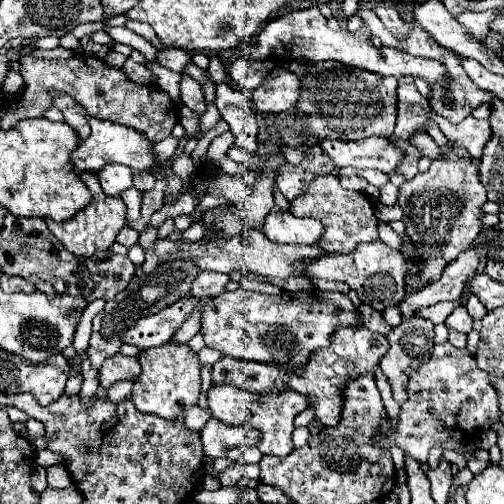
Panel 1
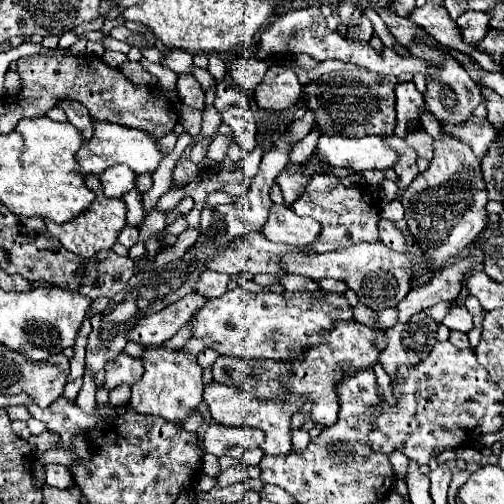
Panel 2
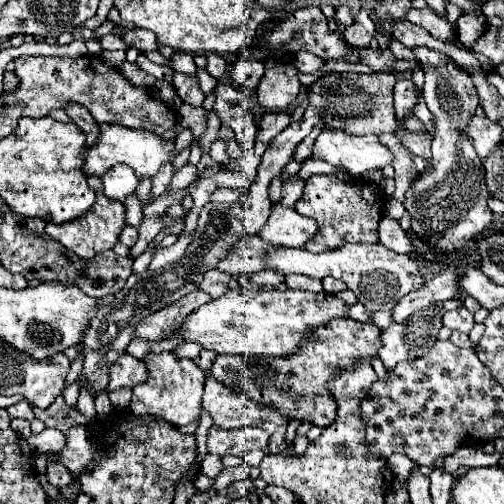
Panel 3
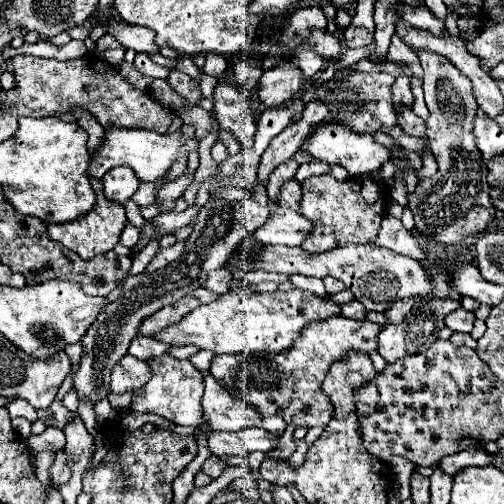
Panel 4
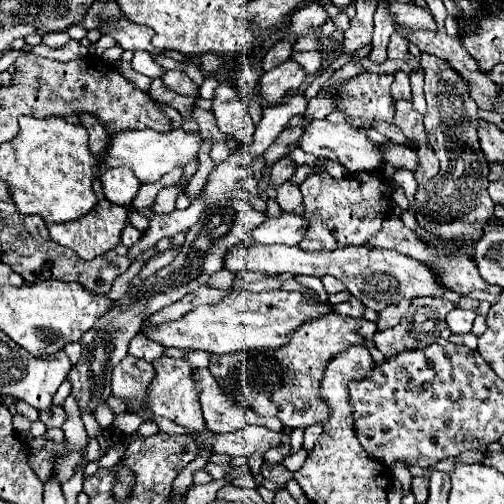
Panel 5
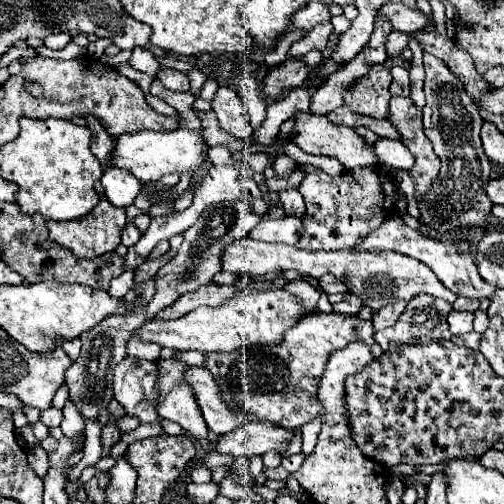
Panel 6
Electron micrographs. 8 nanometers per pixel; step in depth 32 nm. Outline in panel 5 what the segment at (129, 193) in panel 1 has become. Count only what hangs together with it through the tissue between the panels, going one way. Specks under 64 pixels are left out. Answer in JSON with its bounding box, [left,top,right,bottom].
[128,204,150,232]

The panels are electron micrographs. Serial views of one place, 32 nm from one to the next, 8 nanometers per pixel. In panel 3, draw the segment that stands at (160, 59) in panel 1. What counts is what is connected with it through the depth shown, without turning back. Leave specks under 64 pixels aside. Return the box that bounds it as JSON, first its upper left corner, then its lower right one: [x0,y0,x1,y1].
[168,54,196,74]

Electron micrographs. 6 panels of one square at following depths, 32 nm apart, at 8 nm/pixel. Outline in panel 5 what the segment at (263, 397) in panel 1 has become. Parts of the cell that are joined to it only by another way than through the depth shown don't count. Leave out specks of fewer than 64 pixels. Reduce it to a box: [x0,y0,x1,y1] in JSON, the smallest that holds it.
[194,370,284,434]

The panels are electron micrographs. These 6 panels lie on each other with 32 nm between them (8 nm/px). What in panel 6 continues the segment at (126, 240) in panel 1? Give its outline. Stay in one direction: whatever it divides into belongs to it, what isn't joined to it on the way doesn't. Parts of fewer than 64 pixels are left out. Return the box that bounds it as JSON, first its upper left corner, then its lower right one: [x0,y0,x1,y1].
[122,222,140,248]

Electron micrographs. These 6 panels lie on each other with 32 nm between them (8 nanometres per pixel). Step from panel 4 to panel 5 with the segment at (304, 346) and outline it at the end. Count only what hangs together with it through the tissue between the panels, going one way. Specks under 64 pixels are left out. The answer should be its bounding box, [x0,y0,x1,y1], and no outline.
[210,314,376,428]

